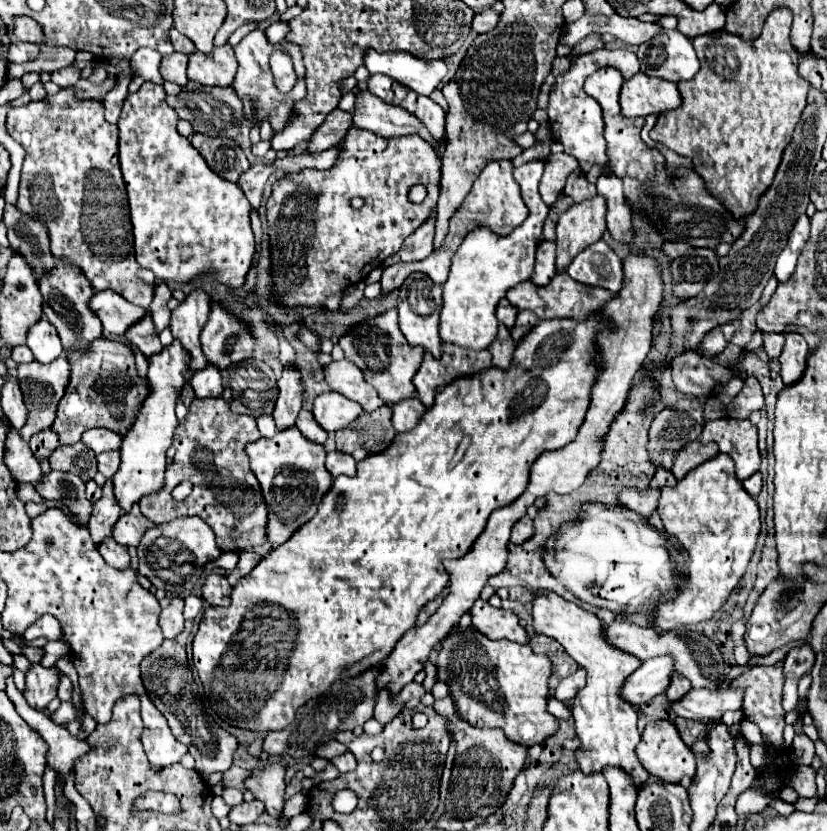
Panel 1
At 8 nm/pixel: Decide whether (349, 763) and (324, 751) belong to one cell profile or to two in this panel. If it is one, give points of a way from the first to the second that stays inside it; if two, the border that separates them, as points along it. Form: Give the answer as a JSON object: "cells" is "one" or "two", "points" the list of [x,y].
{"cells":"two","points":[[331,760],[334,757],[337,757],[338,755],[343,755],[347,750]]}

